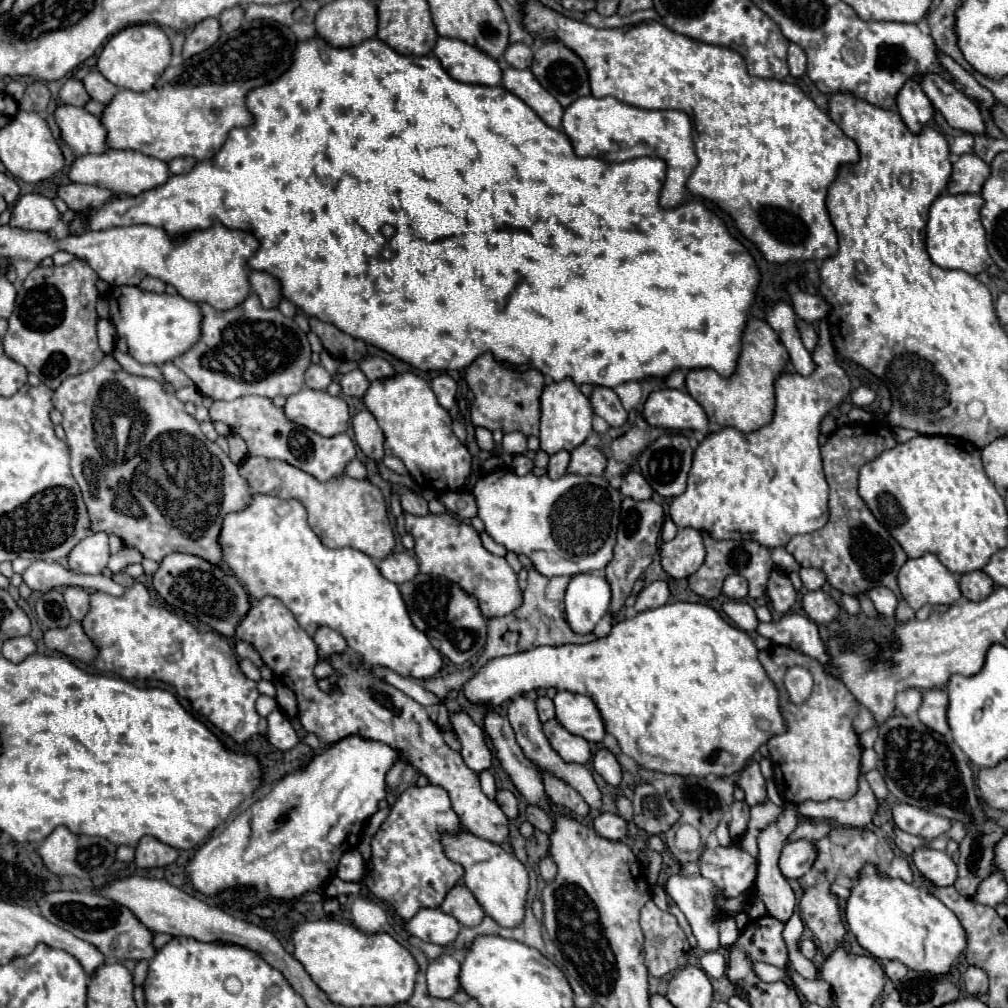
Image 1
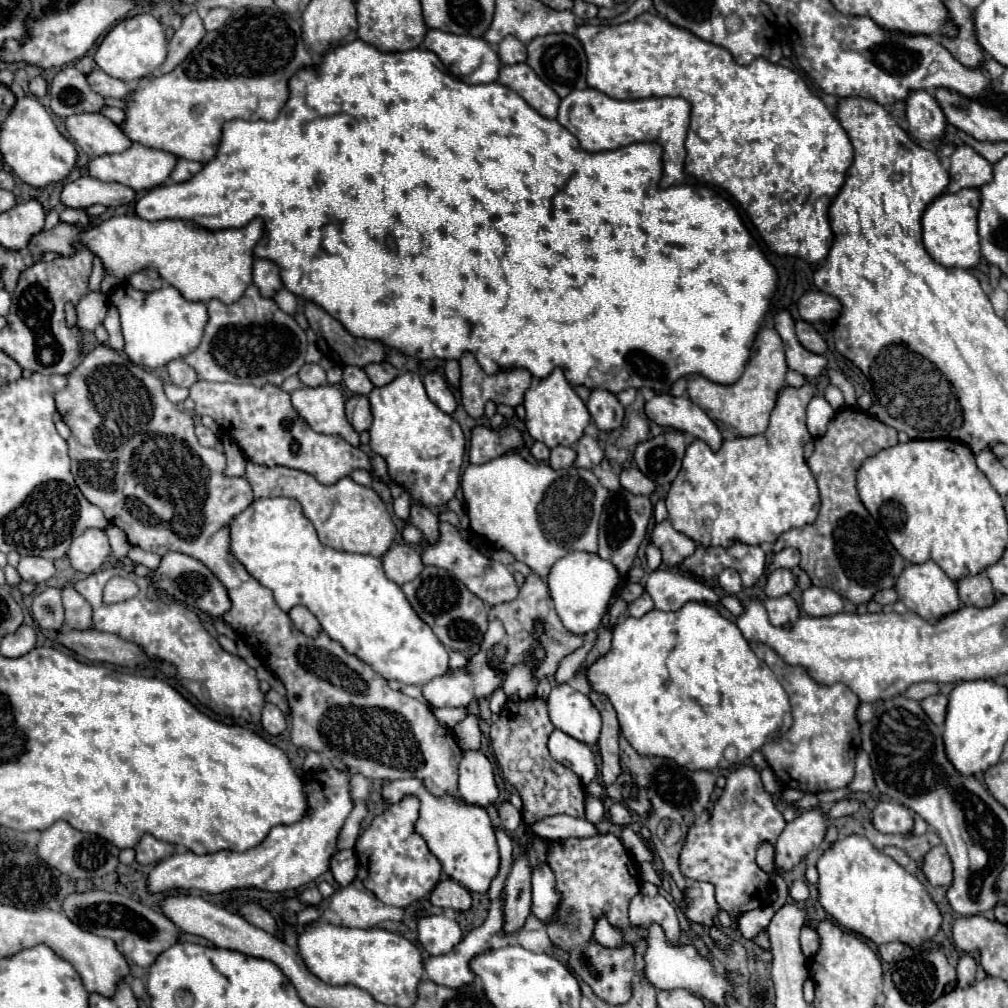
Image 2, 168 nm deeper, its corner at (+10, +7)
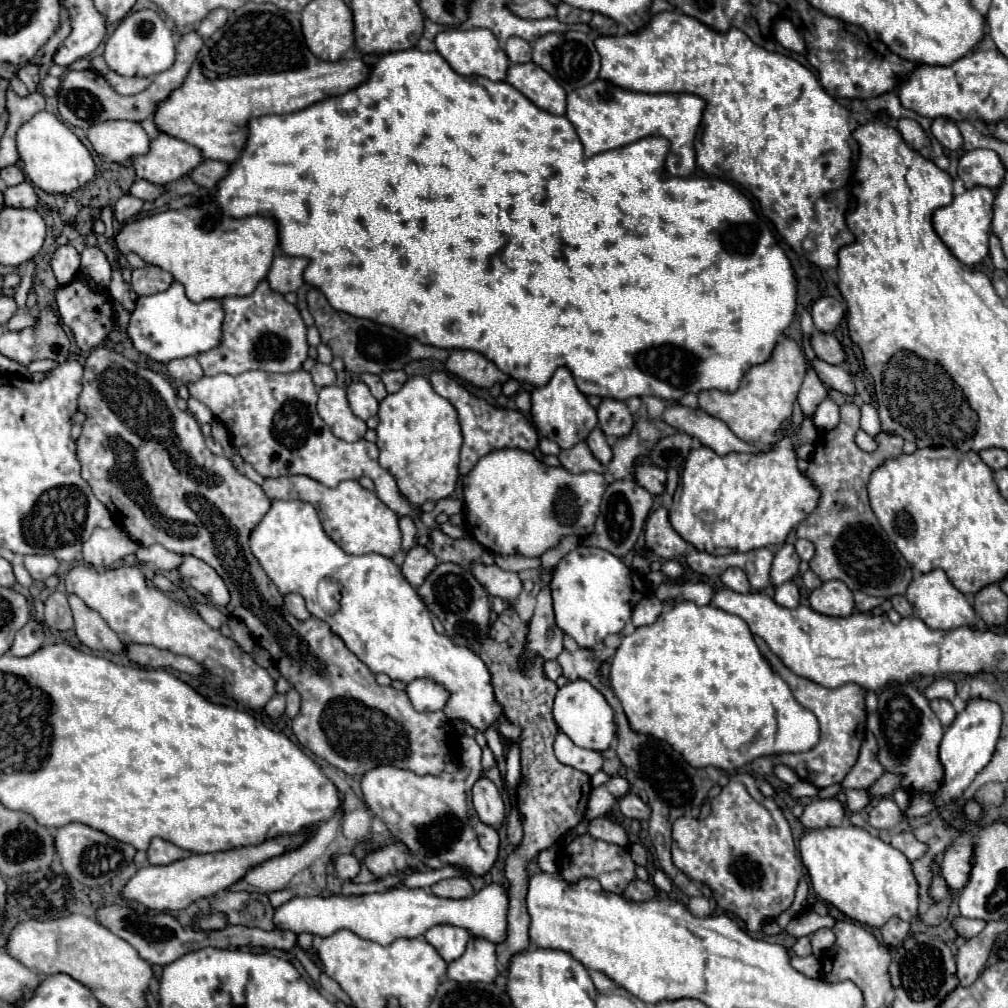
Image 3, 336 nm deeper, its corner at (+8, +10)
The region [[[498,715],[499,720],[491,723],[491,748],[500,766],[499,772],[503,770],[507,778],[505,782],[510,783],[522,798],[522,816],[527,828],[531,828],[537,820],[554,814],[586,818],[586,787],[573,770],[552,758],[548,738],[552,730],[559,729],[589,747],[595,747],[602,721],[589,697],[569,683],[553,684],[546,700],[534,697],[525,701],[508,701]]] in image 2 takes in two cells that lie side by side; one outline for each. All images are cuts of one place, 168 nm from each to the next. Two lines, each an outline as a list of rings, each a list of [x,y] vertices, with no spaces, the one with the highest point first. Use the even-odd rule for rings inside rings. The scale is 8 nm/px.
[[[569,683],[553,684],[546,698],[548,713],[554,729],[595,747],[602,727],[601,716],[589,697]]]
[[[530,698],[525,701],[508,701],[501,710],[499,720],[491,723],[490,744],[497,758],[499,772],[503,770],[505,782],[510,783],[522,798],[522,816],[527,828],[545,816],[565,814],[586,818],[586,787],[581,778],[555,761],[548,749],[548,738],[554,730],[549,718],[546,700]]]

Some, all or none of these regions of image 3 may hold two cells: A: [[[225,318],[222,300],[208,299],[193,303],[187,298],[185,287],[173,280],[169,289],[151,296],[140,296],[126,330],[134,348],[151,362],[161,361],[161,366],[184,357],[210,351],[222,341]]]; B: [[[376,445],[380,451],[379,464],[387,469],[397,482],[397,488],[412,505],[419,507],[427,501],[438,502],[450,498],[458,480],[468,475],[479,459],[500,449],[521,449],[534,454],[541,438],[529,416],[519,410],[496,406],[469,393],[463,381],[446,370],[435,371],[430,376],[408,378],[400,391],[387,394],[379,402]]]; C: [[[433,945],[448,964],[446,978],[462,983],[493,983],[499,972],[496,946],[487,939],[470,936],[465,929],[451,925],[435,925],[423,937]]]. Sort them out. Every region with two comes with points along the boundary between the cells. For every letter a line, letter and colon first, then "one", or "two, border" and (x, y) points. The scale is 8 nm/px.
A: one
B: two, border (428, 378), (432, 388), (443, 396), (457, 413), (462, 437), (457, 468), (461, 476)
C: two, border (471, 937), (467, 941), (462, 954), (448, 964)

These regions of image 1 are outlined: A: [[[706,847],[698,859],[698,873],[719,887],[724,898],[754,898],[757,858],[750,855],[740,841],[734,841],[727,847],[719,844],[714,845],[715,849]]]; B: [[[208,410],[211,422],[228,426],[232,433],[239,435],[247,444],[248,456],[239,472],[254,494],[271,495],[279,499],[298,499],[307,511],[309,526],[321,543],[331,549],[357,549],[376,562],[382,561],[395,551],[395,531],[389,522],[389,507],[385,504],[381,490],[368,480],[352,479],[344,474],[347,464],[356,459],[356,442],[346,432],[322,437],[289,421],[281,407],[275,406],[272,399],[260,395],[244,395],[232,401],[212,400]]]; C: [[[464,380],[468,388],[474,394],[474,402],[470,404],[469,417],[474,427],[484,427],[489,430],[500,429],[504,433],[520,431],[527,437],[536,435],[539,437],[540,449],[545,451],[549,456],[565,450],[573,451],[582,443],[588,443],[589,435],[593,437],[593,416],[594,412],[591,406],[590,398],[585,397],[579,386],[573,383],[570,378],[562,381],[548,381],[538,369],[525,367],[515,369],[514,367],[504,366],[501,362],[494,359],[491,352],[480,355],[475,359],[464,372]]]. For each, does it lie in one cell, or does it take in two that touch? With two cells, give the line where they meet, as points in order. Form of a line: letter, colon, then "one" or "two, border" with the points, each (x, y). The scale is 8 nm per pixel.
A: one
B: two, border (248, 455), (266, 456), (288, 462), (322, 481), (344, 474)
C: two, border (547, 380), (539, 397), (538, 435)

